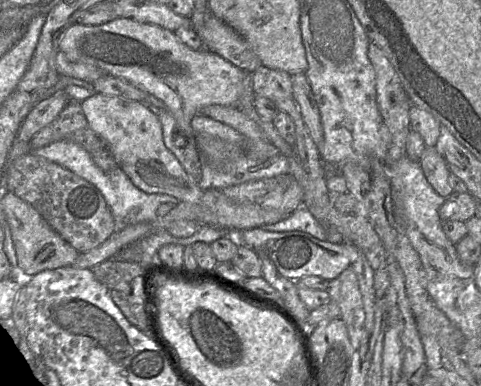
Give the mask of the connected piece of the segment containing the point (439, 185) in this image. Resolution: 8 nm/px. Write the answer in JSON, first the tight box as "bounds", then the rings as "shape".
{"bounds":[420,146,453,198],"shape":[[[435,146],[425,147],[420,158],[420,165],[433,189],[440,196],[447,198],[453,192],[449,184],[450,171]]]}

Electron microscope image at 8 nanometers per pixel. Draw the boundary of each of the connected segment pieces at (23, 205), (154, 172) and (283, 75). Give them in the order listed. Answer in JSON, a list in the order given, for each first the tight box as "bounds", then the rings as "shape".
[{"bounds":[2,191,80,276],"shape":[[[8,191],[2,199],[2,208],[11,228],[18,265],[25,275],[34,276],[45,270],[55,270],[61,267],[72,266],[72,264],[74,264],[80,252],[52,229],[35,207],[18,197],[13,192]]]},{"bounds":[81,93,205,204],"shape":[[[96,93],[81,102],[90,128],[104,141],[118,166],[133,184],[149,194],[168,194],[180,202],[199,204],[205,191],[187,174],[165,146],[159,116],[144,103]]]},{"bounds":[252,65,293,102],"shape":[[[261,65],[252,74],[255,96],[263,96],[273,102],[293,98],[292,78],[285,71]]]}]

